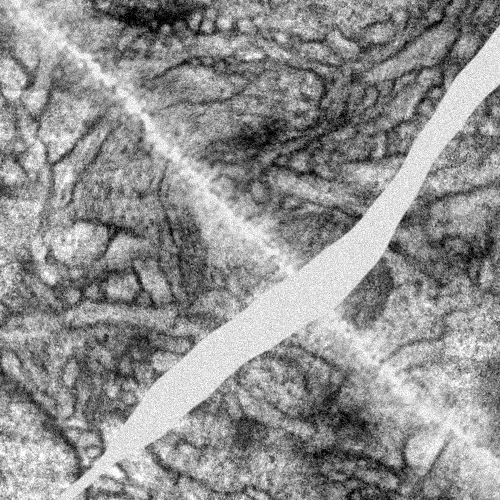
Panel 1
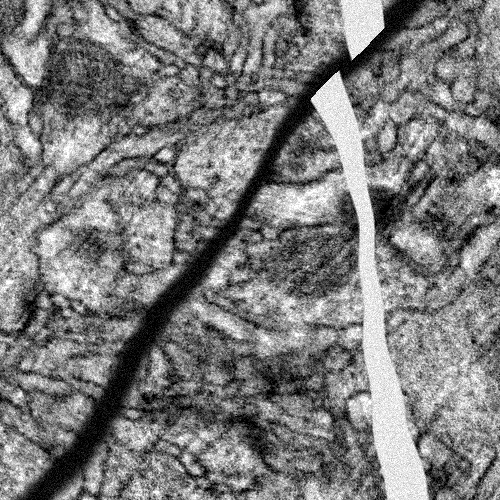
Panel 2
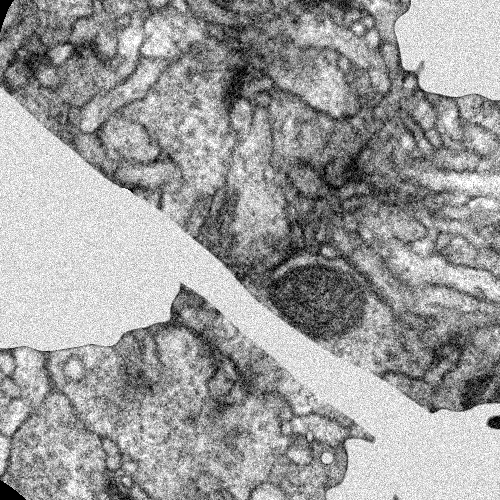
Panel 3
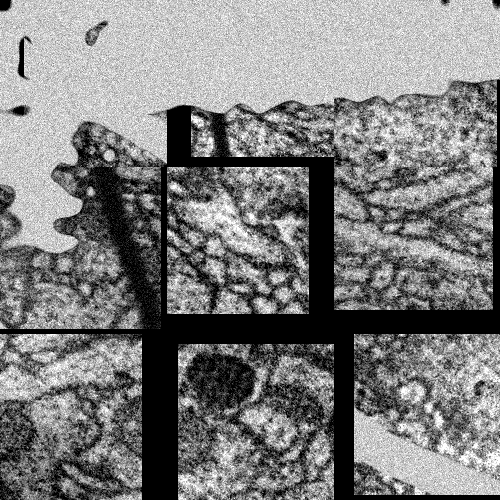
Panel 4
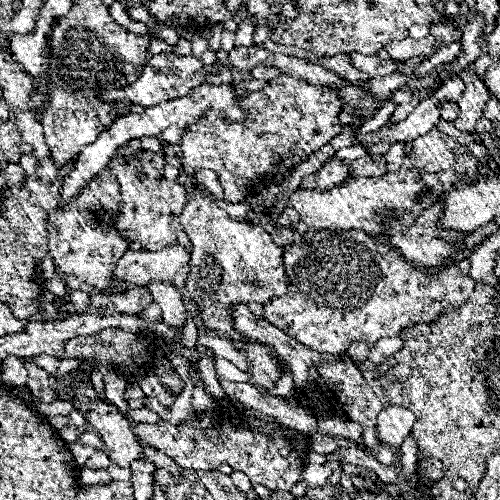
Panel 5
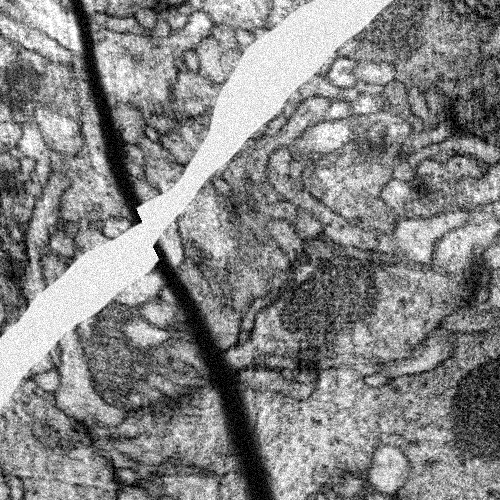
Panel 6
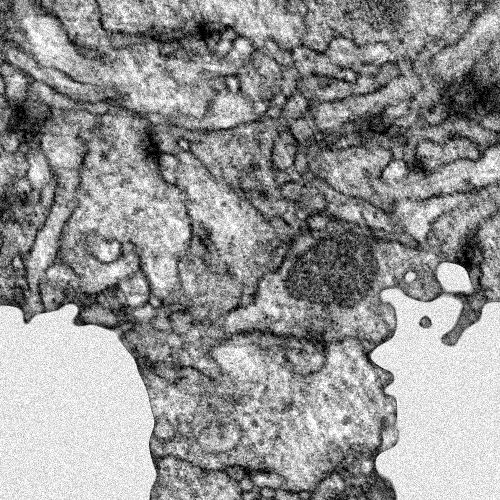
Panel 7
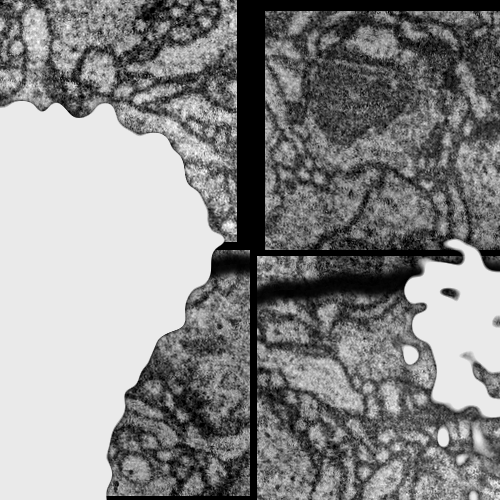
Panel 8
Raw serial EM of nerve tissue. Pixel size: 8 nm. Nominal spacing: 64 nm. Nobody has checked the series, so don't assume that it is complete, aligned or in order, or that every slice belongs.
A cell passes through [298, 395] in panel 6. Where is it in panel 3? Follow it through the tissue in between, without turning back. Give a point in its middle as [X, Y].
[218, 388]

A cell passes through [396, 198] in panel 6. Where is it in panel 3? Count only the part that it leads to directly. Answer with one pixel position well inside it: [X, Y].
[423, 247]

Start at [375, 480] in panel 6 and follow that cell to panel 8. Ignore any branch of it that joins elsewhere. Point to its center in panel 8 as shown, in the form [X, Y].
[151, 390]

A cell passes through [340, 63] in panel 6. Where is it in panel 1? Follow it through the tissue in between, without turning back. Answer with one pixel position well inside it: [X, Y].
[347, 48]

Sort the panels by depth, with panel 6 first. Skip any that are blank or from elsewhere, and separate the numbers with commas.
6, 7, 3, 1, 5, 2, 4, 8

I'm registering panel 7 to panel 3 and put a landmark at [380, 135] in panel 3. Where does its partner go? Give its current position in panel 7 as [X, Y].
[300, 105]

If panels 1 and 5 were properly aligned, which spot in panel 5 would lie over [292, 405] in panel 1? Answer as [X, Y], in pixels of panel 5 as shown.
[272, 387]

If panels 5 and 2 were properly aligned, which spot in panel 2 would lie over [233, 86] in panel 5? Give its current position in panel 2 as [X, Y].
[237, 109]

